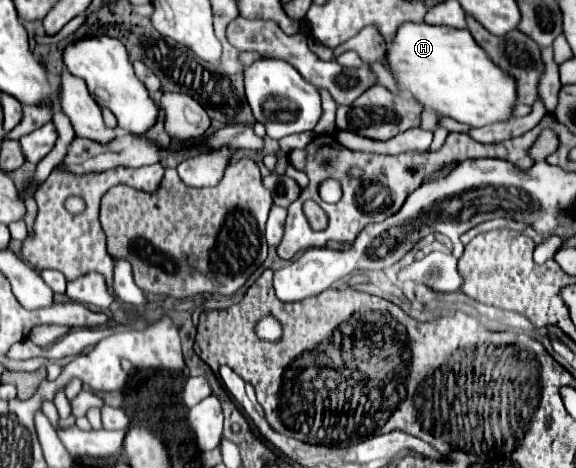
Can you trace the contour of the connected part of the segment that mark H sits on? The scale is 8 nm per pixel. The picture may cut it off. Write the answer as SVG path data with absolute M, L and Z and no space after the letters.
M407 21L393 35L385 53L385 63L399 93L409 91L423 109L431 109L471 127L507 121L517 101L515 79L485 55L467 29Z

